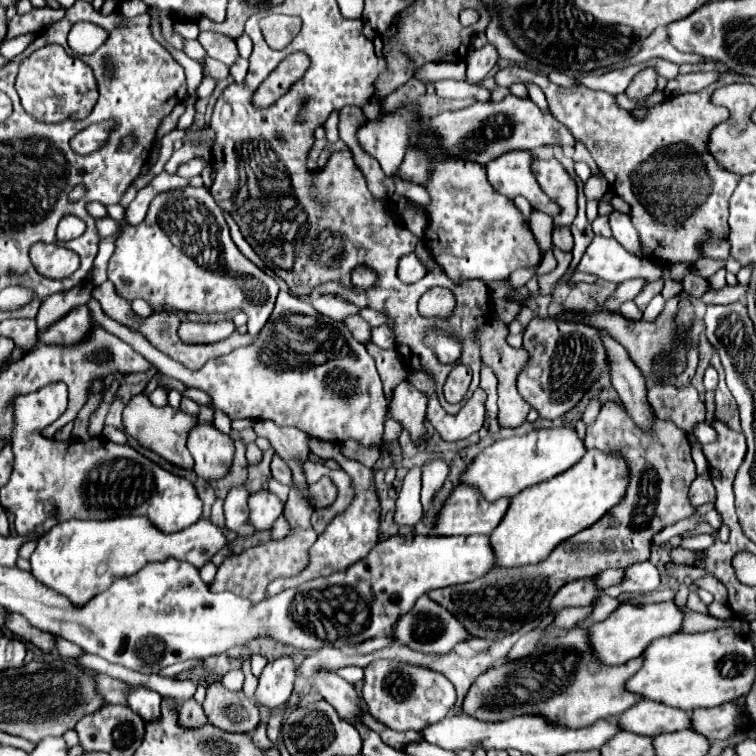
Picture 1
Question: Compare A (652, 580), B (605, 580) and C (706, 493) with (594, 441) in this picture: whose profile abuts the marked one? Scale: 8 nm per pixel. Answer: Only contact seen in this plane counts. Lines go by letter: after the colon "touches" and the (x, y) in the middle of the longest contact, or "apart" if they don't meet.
A: touches (639, 562)
B: touches (611, 568)
C: touches (688, 493)

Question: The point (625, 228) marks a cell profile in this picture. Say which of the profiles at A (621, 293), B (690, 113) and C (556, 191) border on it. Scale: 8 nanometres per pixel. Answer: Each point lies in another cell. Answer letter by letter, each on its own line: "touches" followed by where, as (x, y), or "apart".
A: apart
B: touches (639, 237)
C: apart

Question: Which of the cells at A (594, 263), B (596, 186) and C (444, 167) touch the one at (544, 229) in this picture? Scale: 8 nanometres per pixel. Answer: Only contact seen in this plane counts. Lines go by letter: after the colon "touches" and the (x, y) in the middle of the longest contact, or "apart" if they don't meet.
A: apart
B: apart
C: touches (535, 240)

